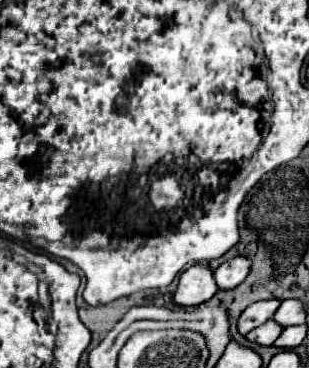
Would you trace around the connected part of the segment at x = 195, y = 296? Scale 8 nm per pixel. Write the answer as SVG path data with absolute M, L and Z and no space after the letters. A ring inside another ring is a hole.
M196 265L180 275L178 287L172 291L172 303L178 307L196 307L206 303L216 291L218 289L212 281L212 271Z

